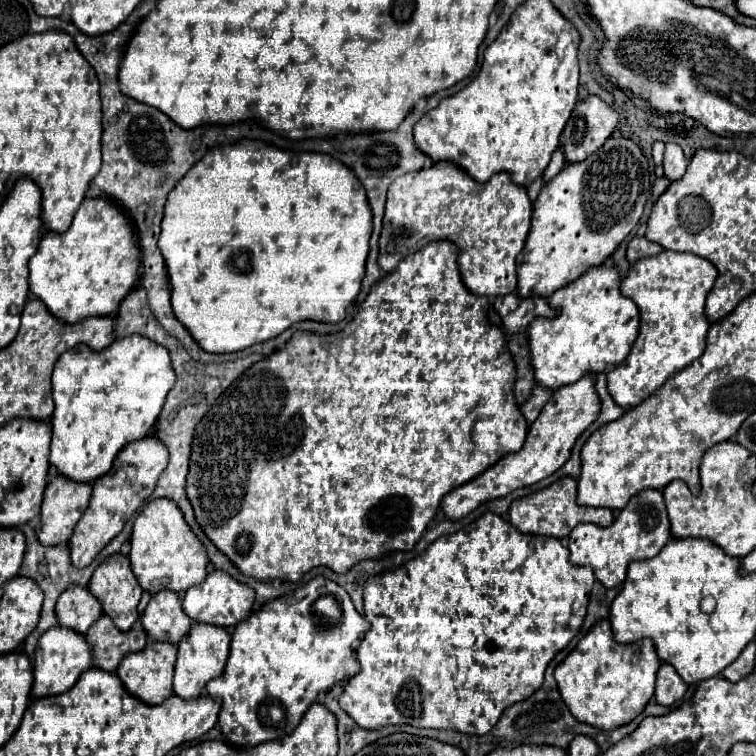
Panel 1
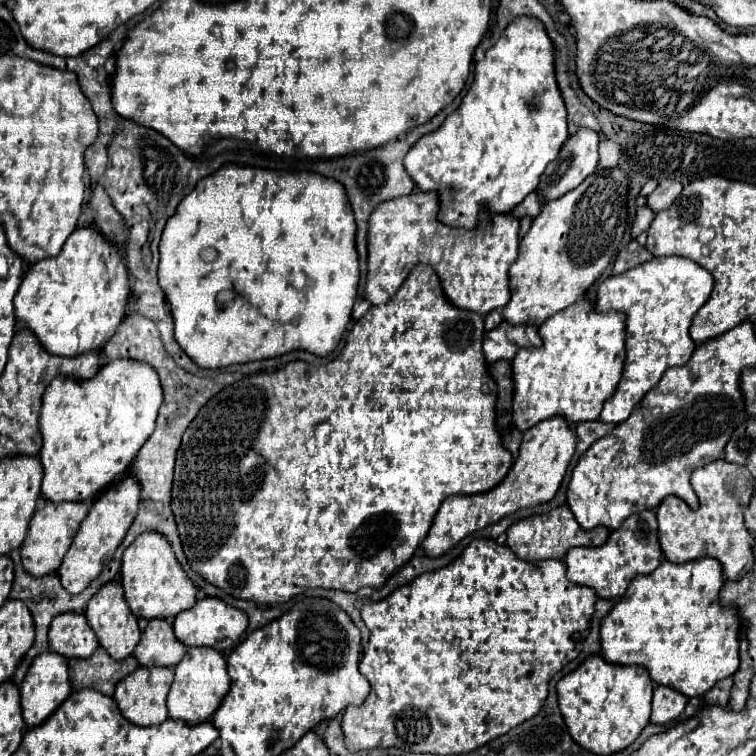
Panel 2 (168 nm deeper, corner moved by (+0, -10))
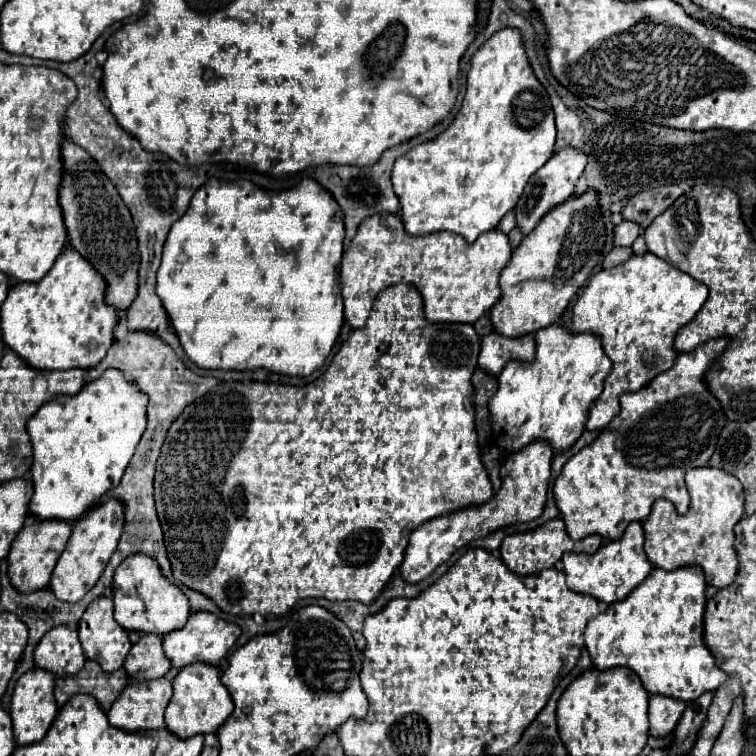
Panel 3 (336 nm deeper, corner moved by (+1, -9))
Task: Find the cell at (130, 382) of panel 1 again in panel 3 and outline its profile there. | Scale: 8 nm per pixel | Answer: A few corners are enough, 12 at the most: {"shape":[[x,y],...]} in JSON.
{"shape":[[117,368],[27,422],[29,512],[77,520],[117,486],[147,394]]}

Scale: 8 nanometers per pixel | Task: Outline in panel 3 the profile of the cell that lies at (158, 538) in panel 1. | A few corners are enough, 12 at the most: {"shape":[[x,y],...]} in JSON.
{"shape":[[141,552],[115,570],[115,620],[167,632],[191,614],[183,590]]}

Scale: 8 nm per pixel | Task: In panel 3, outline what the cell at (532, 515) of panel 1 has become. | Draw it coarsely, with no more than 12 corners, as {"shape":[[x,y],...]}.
{"shape":[[561,518],[501,544],[517,574],[553,568],[569,550],[595,552],[601,536],[571,540]]}

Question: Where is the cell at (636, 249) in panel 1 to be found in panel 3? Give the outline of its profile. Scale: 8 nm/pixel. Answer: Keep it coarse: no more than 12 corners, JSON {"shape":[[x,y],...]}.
{"shape":[[615,246],[603,260],[603,268],[613,268],[633,256],[631,248]]}

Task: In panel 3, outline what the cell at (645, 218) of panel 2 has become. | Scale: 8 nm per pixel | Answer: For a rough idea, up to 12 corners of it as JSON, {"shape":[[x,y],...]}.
{"shape":[[625,220],[615,228],[615,244],[631,246],[641,234],[637,222]]}

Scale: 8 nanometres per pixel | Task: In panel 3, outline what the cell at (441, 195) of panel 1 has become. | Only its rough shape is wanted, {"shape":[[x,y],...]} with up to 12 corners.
{"shape":[[365,218],[341,260],[345,320],[419,288],[429,322],[473,324],[511,260],[497,228],[469,244]]}

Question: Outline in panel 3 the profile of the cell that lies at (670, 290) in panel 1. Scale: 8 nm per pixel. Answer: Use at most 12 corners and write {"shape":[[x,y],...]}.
{"shape":[[647,252],[591,276],[573,332],[613,362],[587,430],[675,364],[709,288]]}

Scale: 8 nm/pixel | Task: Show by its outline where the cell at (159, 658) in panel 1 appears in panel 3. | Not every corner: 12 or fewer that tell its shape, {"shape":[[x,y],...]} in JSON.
{"shape":[[171,680],[123,688],[107,710],[127,732],[165,728]]}

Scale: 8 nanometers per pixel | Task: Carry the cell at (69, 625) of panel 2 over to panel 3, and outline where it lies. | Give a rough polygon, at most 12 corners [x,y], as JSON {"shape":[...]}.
{"shape":[[51,628],[35,664],[55,676],[77,674],[85,652],[75,628]]}

